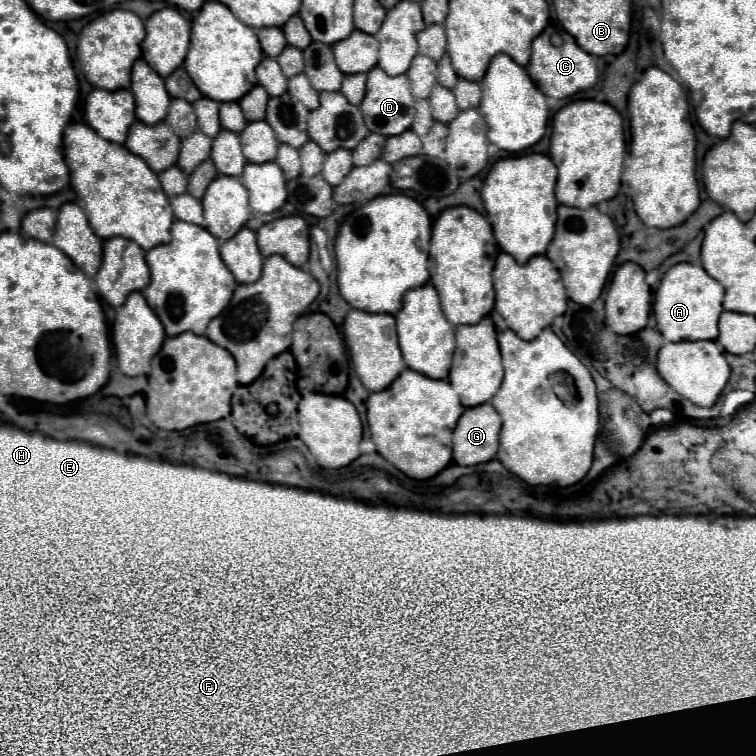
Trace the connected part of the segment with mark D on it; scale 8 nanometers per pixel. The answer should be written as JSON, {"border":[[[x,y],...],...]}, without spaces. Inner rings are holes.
{"border":[[[374,67],[368,73],[366,97],[360,105],[360,109],[362,109],[368,131],[372,131],[372,133],[380,133],[384,137],[390,137],[390,135],[398,135],[398,133],[410,129],[410,125],[414,121],[414,97],[410,93],[408,77],[406,75],[390,77],[380,67]]]}

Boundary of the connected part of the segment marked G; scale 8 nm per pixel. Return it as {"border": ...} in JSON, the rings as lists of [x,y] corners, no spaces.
{"border":[[[490,403],[468,407],[454,429],[454,463],[478,465],[492,461],[498,451],[500,415]]]}

